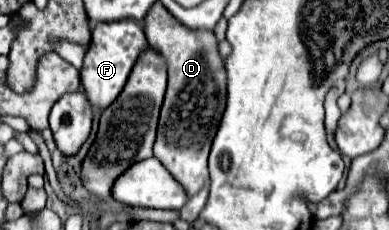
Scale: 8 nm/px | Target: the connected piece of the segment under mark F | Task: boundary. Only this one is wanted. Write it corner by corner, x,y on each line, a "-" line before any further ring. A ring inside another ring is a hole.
135,20
105,22
93,28
91,44
81,68
81,86
85,94
89,94
89,104
93,104
93,108
107,108
119,96
135,60
145,50
143,46
147,46
147,38
141,24

